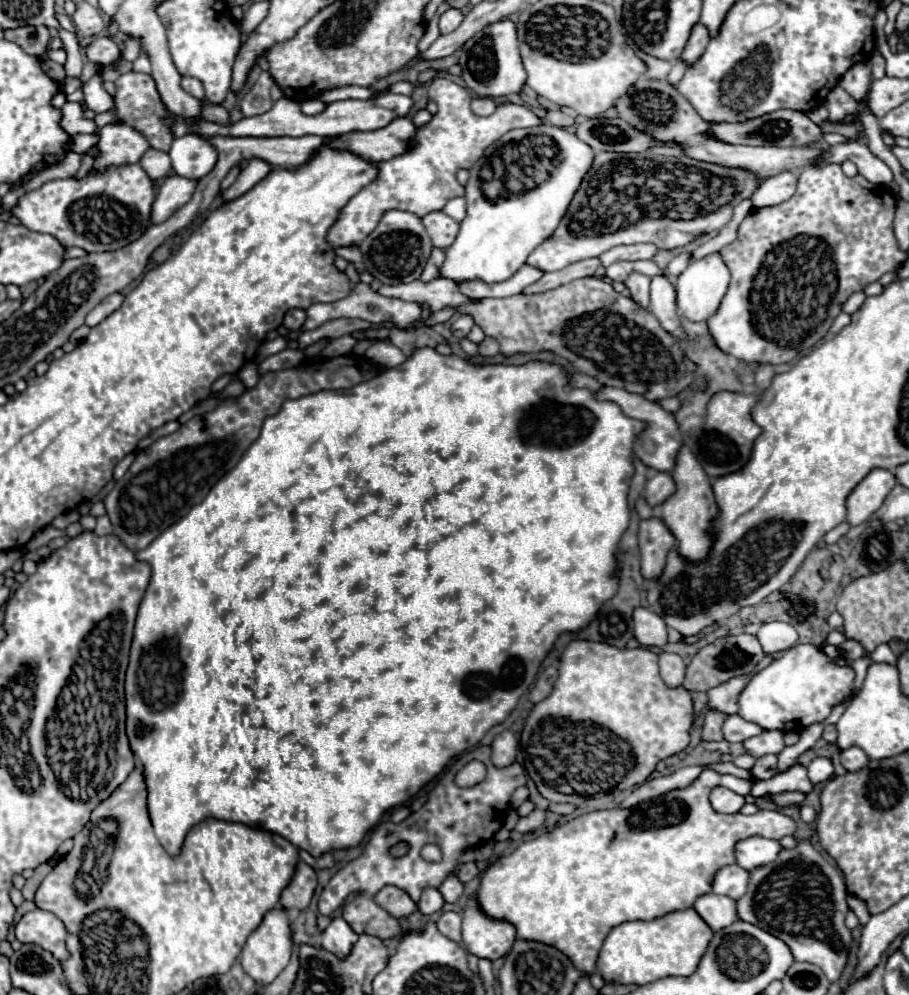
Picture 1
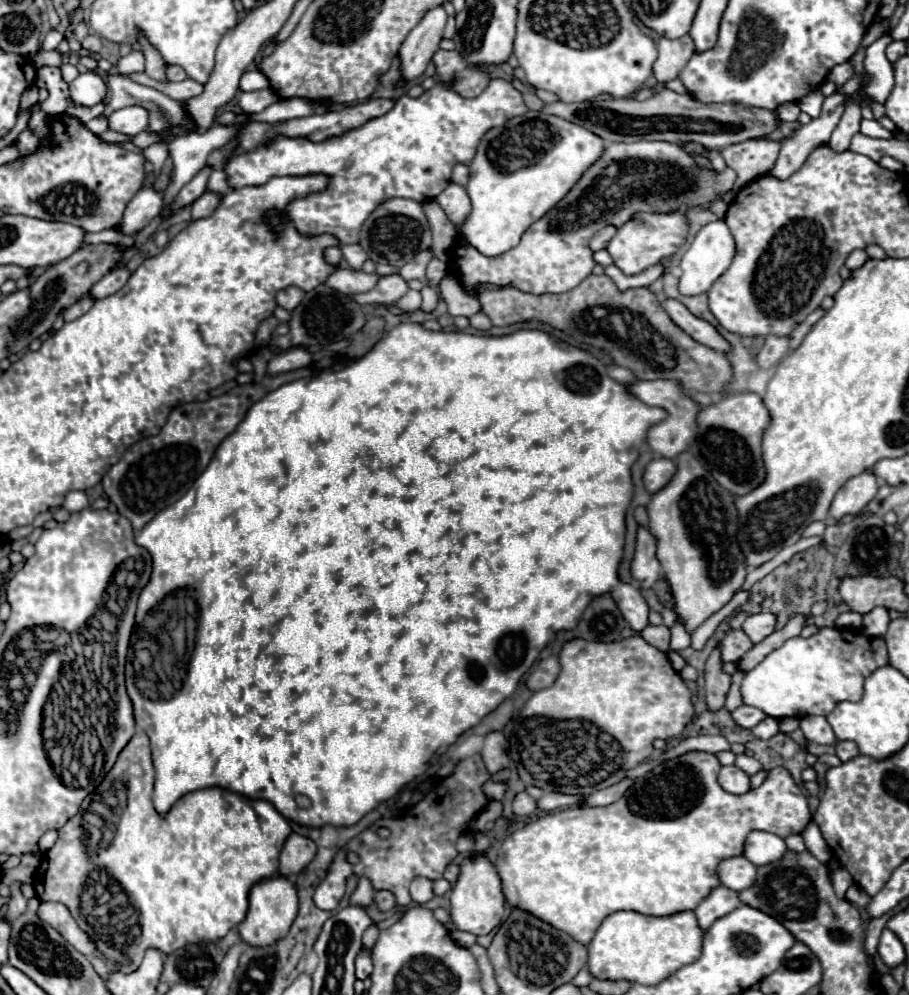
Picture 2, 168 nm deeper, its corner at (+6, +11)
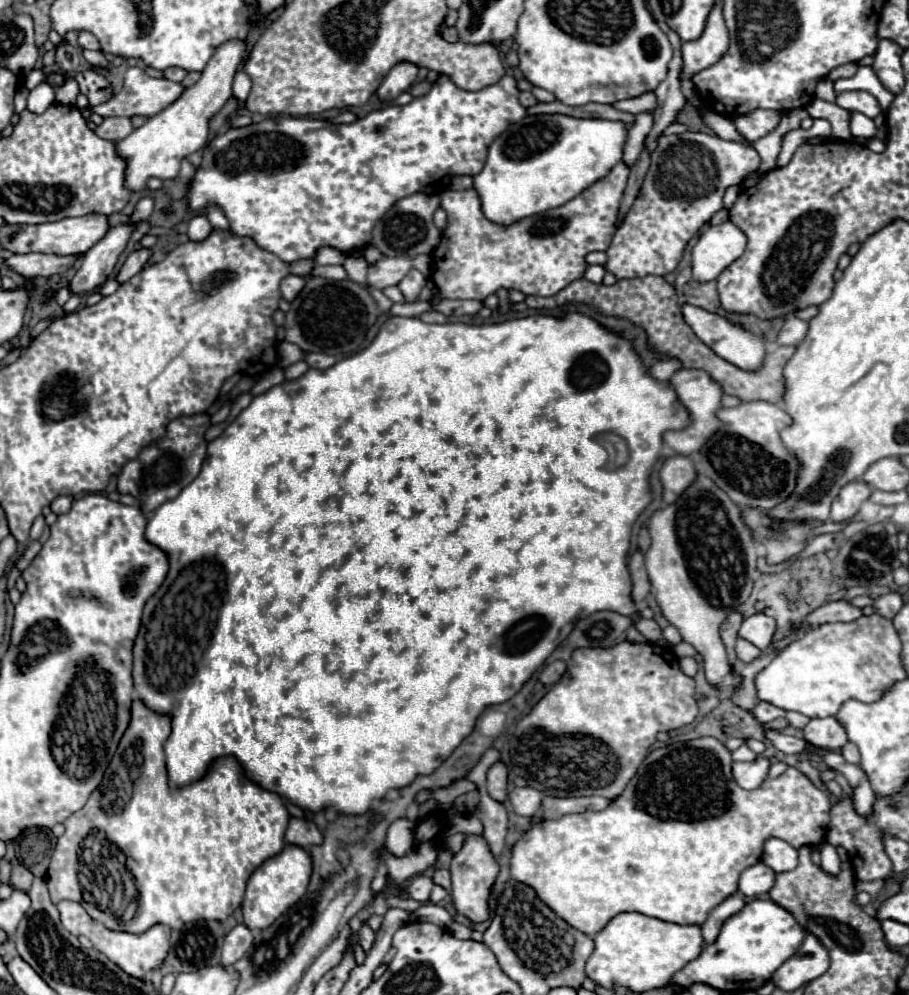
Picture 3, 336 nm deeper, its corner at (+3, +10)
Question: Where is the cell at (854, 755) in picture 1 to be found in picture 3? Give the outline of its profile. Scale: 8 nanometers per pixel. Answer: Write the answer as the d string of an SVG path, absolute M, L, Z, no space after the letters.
M847 742L847 744L841 748L841 754L843 754L843 758L845 758L847 762L851 762L851 764L859 764L859 760L861 760L859 750L857 750L857 746L855 746L853 742Z

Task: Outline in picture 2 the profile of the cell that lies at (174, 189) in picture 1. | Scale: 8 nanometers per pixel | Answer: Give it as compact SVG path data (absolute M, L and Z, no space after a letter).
M142 187L136 193L136 197L128 203L118 231L122 235L136 235L160 213L160 209L162 209L162 193L152 187Z

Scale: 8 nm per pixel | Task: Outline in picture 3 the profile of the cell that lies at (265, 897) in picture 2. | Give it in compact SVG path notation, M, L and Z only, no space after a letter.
M287 844L283 848L281 854L269 858L267 862L263 862L249 878L247 882L247 892L245 892L245 900L243 900L243 924L249 930L265 930L267 926L271 926L271 922L275 922L279 916L283 916L295 902L299 902L299 898L303 898L307 884L309 884L309 876L311 876L311 858L305 850L301 850L299 846L291 846Z

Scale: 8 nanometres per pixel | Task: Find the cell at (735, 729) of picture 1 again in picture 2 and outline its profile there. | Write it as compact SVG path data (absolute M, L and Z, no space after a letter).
M742 705L738 707L736 711L732 711L732 717L734 721L740 725L740 727L746 727L746 729L752 729L756 727L760 721L764 721L768 715L756 707L750 707L750 705Z

